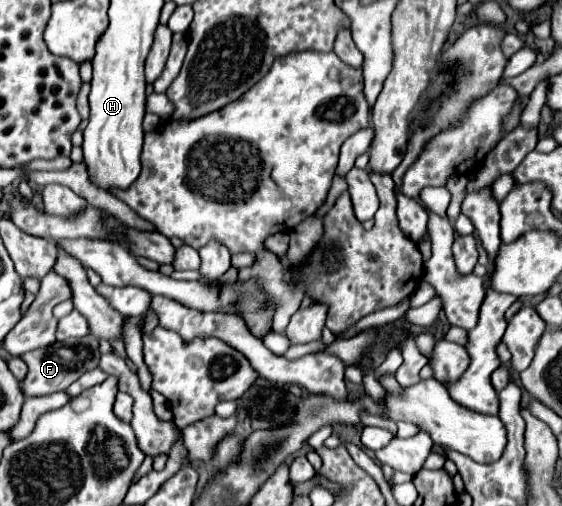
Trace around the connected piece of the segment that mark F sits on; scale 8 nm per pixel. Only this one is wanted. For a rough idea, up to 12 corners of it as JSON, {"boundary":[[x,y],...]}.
{"boundary":[[95,336],[23,354],[27,398],[67,390],[99,364]]}

